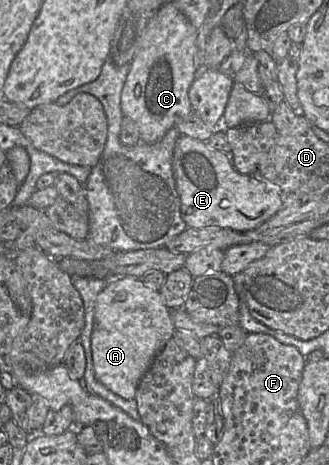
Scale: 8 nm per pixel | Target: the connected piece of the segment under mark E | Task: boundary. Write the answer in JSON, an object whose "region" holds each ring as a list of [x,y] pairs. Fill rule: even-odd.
{"region":[[[186,135],[177,140],[172,168],[181,202],[181,217],[189,228],[228,228],[237,232],[256,229],[281,207],[279,190],[256,172],[242,175],[232,165],[231,158]]]}

